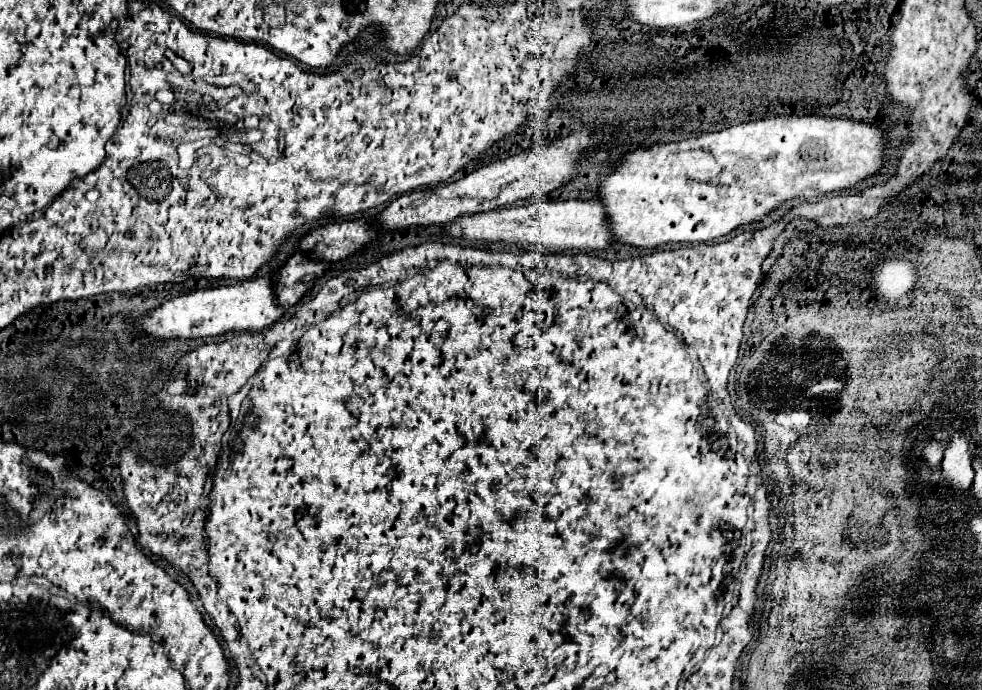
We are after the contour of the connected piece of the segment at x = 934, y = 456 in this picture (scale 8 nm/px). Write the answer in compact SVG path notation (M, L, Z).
M929 440L927 446L925 446L925 452L923 452L923 458L929 466L937 466L941 460L943 460L943 448L937 440Z

